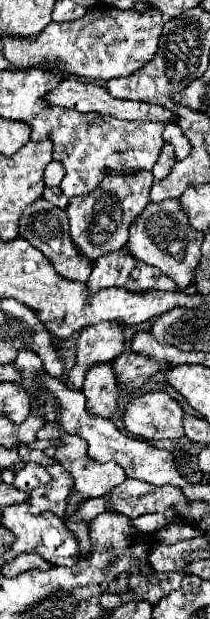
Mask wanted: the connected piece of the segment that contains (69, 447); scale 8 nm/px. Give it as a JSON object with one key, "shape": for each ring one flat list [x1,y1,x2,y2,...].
{"shape":[[58,425,58,429,60,441,64,445,56,447,54,459,62,463,62,467,74,477,74,495,70,495,70,511,74,511,78,501,102,497,126,479,126,473,118,463,98,463,90,459,84,439,68,435,66,431,62,431,62,425]]}

